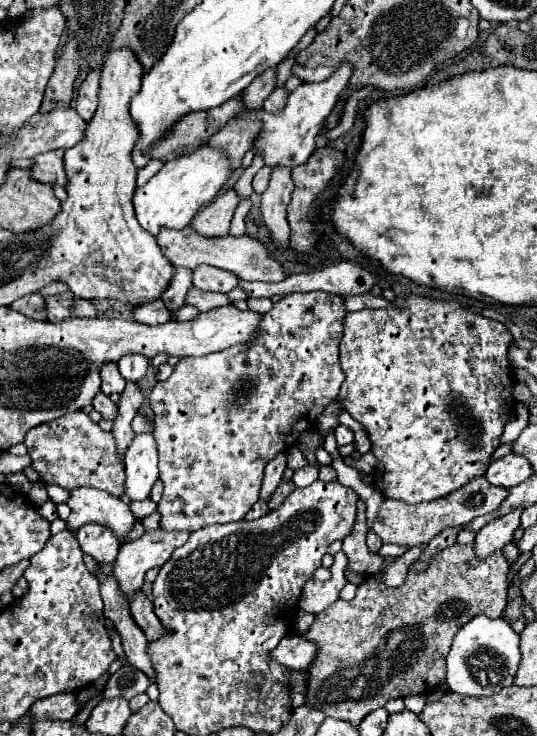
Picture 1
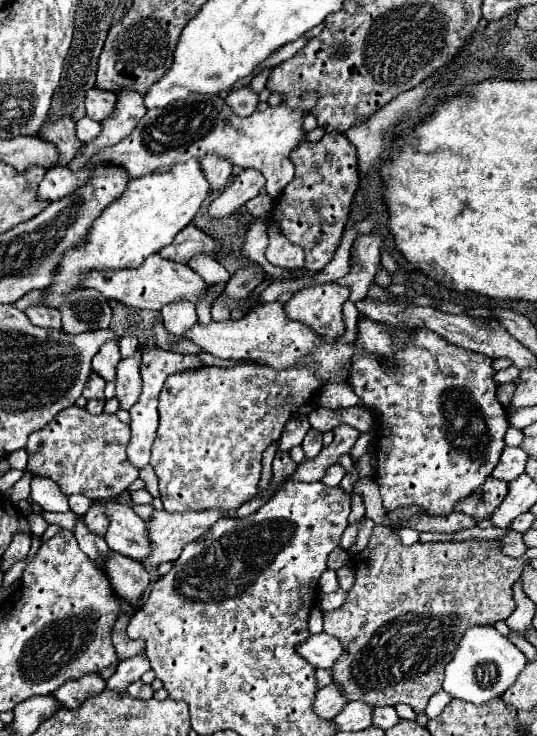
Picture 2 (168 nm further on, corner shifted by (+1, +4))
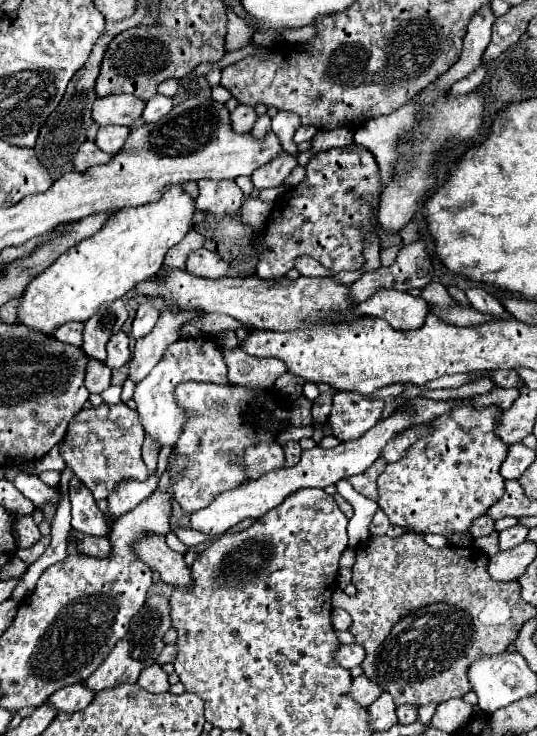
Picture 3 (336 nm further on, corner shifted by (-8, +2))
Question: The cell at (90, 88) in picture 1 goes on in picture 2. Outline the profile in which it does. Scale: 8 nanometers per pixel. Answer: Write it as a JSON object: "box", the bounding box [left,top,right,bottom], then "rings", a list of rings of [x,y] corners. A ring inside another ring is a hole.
{"box":[86,87,116,121],"rings":[[[92,87],[90,91],[86,91],[86,115],[94,121],[106,119],[114,109],[114,97],[116,93],[112,91]]]}

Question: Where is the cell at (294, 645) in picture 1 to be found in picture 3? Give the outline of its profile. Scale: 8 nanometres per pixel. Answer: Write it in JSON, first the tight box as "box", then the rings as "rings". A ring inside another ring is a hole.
{"box":[337,645,365,669],"rings":[[[341,645],[339,651],[337,651],[337,661],[341,663],[341,667],[345,669],[351,669],[351,667],[357,667],[363,663],[365,659],[365,649],[359,647],[359,645]]]}

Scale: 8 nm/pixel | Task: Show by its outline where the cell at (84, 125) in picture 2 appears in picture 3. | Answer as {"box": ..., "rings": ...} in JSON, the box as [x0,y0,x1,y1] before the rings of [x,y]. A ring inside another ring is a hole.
{"box":[95,127,131,155],"rings":[[[101,127],[95,143],[101,151],[105,151],[109,155],[117,155],[123,149],[129,133],[131,133],[129,127]]]}

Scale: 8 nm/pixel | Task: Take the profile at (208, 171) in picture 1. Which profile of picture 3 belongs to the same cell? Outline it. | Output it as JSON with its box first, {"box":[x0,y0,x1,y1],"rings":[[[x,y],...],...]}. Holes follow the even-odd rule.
{"box":[17,187,195,347],"rings":[[[169,187],[163,199],[155,203],[117,211],[95,237],[83,239],[75,249],[67,251],[63,259],[47,267],[39,279],[31,281],[31,287],[27,287],[21,297],[17,323],[43,335],[55,333],[55,339],[81,347],[83,323],[69,321],[87,321],[101,305],[121,299],[137,283],[151,279],[163,267],[165,253],[191,229],[193,215],[195,201],[183,187]]]}

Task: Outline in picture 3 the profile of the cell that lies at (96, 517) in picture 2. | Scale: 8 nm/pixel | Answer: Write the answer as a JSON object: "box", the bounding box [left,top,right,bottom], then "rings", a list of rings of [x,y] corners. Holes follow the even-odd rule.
{"box":[109,473,159,517],"rings":[[[149,473],[149,477],[145,481],[135,481],[135,479],[127,479],[123,483],[119,483],[119,487],[115,487],[115,491],[111,493],[109,501],[109,509],[115,517],[123,515],[125,511],[131,511],[133,507],[137,507],[147,495],[151,495],[151,491],[157,489],[159,477],[157,473]]]}

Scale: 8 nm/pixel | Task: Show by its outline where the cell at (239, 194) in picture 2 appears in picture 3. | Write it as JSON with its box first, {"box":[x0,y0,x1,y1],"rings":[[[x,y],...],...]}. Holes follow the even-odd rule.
{"box":[251,151,297,189],"rings":[[[281,151],[273,161],[259,167],[251,175],[255,189],[267,189],[267,187],[279,187],[283,185],[285,177],[297,167],[297,155],[291,155],[287,151]]]}

